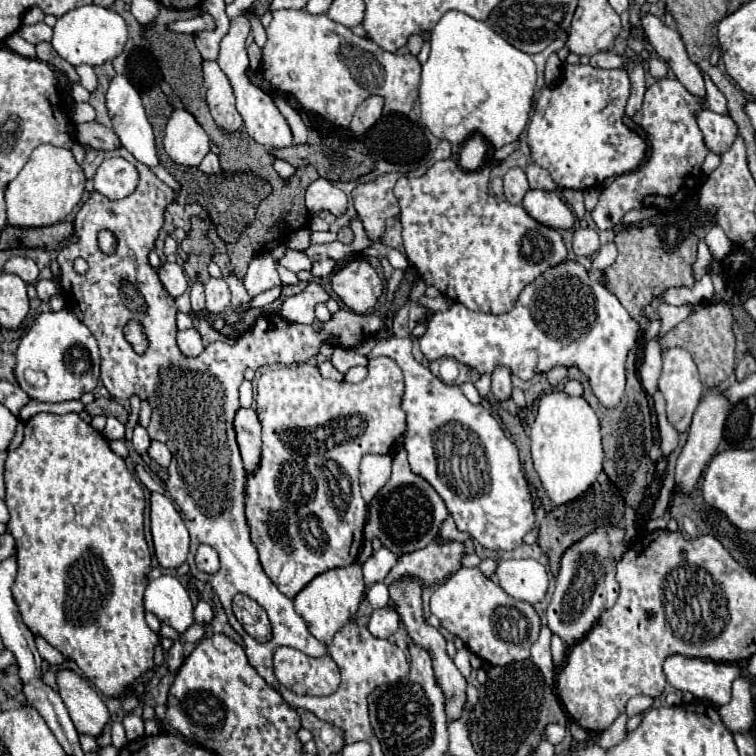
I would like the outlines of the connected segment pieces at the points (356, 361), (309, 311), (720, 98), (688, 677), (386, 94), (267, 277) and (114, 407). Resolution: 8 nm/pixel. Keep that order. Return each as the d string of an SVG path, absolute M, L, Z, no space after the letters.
M336 350L336 368L342 372L342 374L346 374L348 372L348 368L352 368L352 366L366 366L368 364L368 360L366 360L366 356L360 356L360 354L356 354L354 350Z
M308 284L304 292L286 298L282 304L282 316L290 322L310 324L314 320L314 306L318 302L326 302L330 296L320 284Z
M704 76L704 80L706 80L706 102L708 102L708 108L712 110L712 112L722 112L722 102L726 100L724 98L724 94L714 86L714 82L710 80L710 76Z
M674 654L666 658L664 662L664 674L668 682L680 690L680 692L690 692L698 700L706 700L714 706L724 706L732 698L732 682L742 676L740 666L736 664L726 664L726 662L712 662L712 660L702 660L702 658L686 658L680 654Z
M304 10L274 12L266 34L268 40L262 48L264 78L276 90L296 96L308 128L314 128L310 114L348 128L354 110L368 96L384 98L386 114L408 114L414 108L420 84L416 56L386 52L370 38L352 34L350 28L330 20L326 14L310 16Z
M266 252L256 254L248 266L244 286L246 286L250 296L256 296L256 294L260 294L272 286L278 286L278 272L276 272L274 258L266 256Z
M96 398L92 404L86 406L86 412L90 416L98 416L98 414L104 414L104 416L116 416L120 422L126 422L128 418L128 412L112 398Z

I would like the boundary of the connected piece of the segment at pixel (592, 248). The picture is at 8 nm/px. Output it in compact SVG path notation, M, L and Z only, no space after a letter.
M578 228L574 230L574 240L572 240L572 250L576 256L592 256L594 252L598 252L600 242L598 242L598 234L592 228Z

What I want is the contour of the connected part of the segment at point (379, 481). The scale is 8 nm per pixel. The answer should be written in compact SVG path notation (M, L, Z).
M366 454L360 462L360 486L362 486L362 496L366 502L370 502L378 488L386 484L390 478L390 462L392 458L388 454Z

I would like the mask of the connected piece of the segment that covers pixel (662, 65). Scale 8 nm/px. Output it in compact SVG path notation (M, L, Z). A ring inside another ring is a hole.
M646 50L642 52L642 56L650 62L650 74L652 74L654 78L664 78L664 76L666 76L668 66L666 66L666 62L664 62L664 60L660 60L660 58L652 58Z

